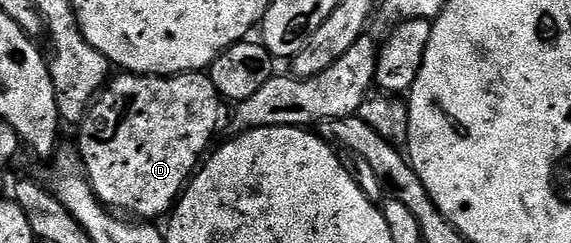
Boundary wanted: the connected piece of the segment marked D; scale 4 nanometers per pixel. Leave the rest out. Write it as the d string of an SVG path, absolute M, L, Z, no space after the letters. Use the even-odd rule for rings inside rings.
M184 72L180 76L115 75L109 81L108 86L98 93L94 103L90 106L90 112L84 117L80 127L77 129L77 132L79 131L78 141L76 141L78 155L82 157L82 167L86 170L86 179L89 180L94 193L97 194L98 201L111 210L129 214L134 218L141 218L146 222L157 221L157 216L164 215L163 217L165 217L181 197L188 181L199 167L200 161L207 155L208 149L211 147L210 139L213 138L214 131L218 128L218 104L220 105L220 97L216 86L210 81L209 75L202 72Z

